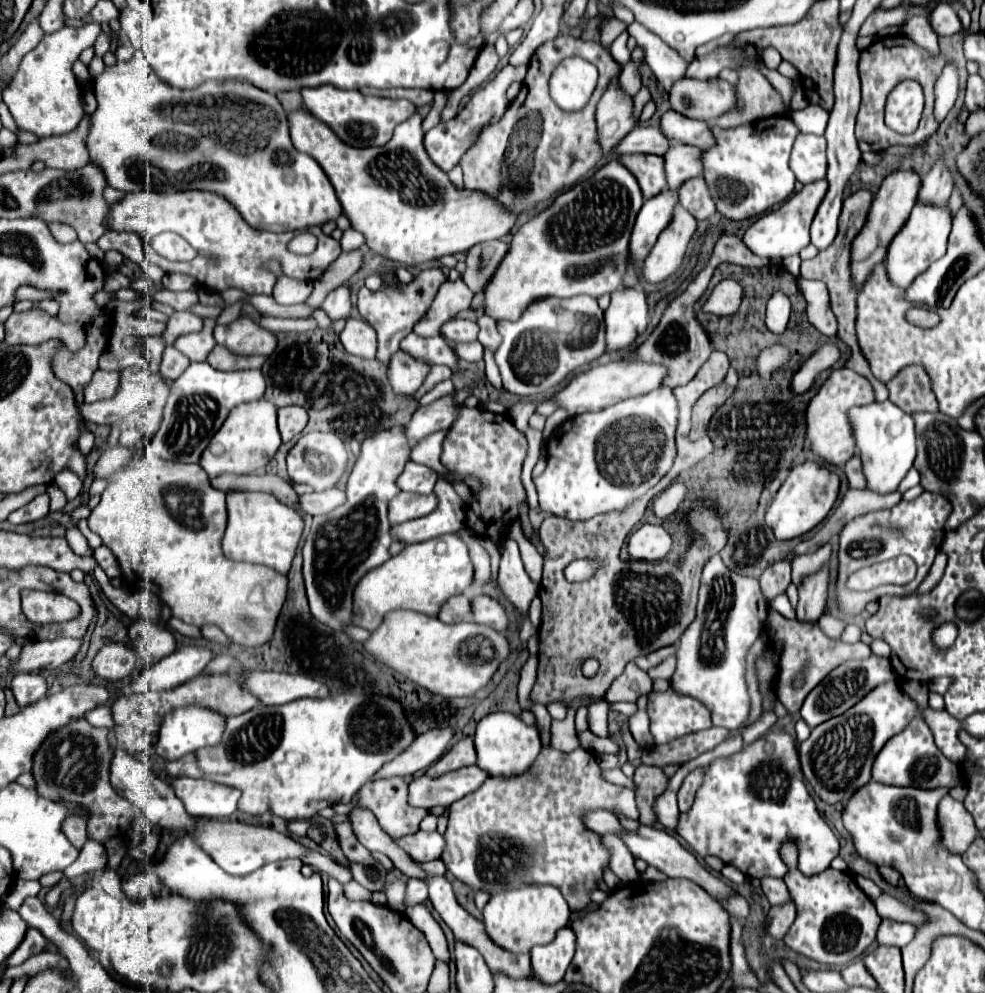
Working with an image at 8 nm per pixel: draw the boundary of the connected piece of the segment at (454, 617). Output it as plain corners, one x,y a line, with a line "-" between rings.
456,595
444,601
444,605
440,607
438,619
444,623
460,623
460,621
466,621
468,615
470,615
470,599
466,595

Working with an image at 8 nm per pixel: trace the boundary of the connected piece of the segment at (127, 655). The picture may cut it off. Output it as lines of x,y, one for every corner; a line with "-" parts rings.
120,643
104,645
92,661
94,675
100,681
124,681
132,675
136,665
138,665
136,651

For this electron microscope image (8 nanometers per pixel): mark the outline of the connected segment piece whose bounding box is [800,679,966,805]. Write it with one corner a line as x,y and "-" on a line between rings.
886,681
884,685
878,685
868,693
868,697
860,699
852,709
846,713
818,725
812,729
810,737
800,743
800,763
802,773
806,781
812,785
814,793
824,803
846,803
862,785
870,781
870,771
876,755
884,747
884,743
900,733
914,717
922,717
928,727
934,733
936,745
940,745
940,751
954,763
964,761
966,747
958,739
958,729
962,727
958,719
954,719
946,711
934,711
932,707
920,709
916,701
906,695
898,681

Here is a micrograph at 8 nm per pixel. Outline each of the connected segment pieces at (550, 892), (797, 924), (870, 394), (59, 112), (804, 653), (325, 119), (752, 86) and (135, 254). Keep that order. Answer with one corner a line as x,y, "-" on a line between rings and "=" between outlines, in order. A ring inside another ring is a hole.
508,885
494,897
490,897
484,907
484,929
488,937
512,955
530,953
534,945
546,945
556,939
556,933
568,925
570,907
564,901
562,893
554,885
=
790,867
784,883
798,911
790,931
784,937
784,943
796,953
830,967
844,967
862,955
864,949
876,939
876,931
882,919
876,913
872,899
866,897
866,893
856,885
852,873
828,867
808,877
796,867
=
846,367
834,369
832,375
820,387
820,391
810,399
806,409
806,437
810,441
812,453
832,465
844,465
854,455
852,429
848,425
846,411
854,405
866,405
872,401
874,401
874,391
868,379
864,379
858,373
852,373
=
98,23
62,27
60,31
46,35
36,49
22,57
16,77
12,77
8,89
2,91
2,101
8,105
19,128
32,131
38,138
42,138
70,133
78,127
84,111
80,105
80,85
72,73
72,63
86,47
92,47
92,41
96,41
98,35
=
772,611
768,615
768,631
774,633
774,639
780,639
784,643
782,649
782,659
780,659
780,675
778,675
778,685
776,685
776,695
780,699
780,703
788,709
788,713
798,713
806,695
834,669
838,667
842,661
848,659
862,659
866,657
864,651
860,651
860,643
856,645
848,645
842,641
834,641
834,639
824,639
824,633
820,631
818,625
800,625
800,621
790,621
784,619
778,611
-
800,671
806,671
806,683
802,689
794,689
792,687
792,677
798,675
=
320,85
312,89
302,89
304,107
322,123
326,123
344,143
352,147
376,147
392,139
392,131
398,123
406,121
416,113
416,105
406,99
380,99
362,95
360,91
344,91
334,85
-
346,125
346,127
342,127
=
742,67
738,69
740,73
740,83
738,95
740,95
740,109
734,113
728,113
714,123
718,127
738,127
744,123
754,123
764,117
774,117
774,115
784,115
784,103
782,95
772,89
768,79
752,67
=
116,231
104,233
104,237
102,237
102,249
104,249
104,251
116,249
116,251
120,251
126,259
130,259
130,261
134,261
134,263
138,263
138,265
144,261
142,241
140,241
140,237
134,235
134,233
116,233

